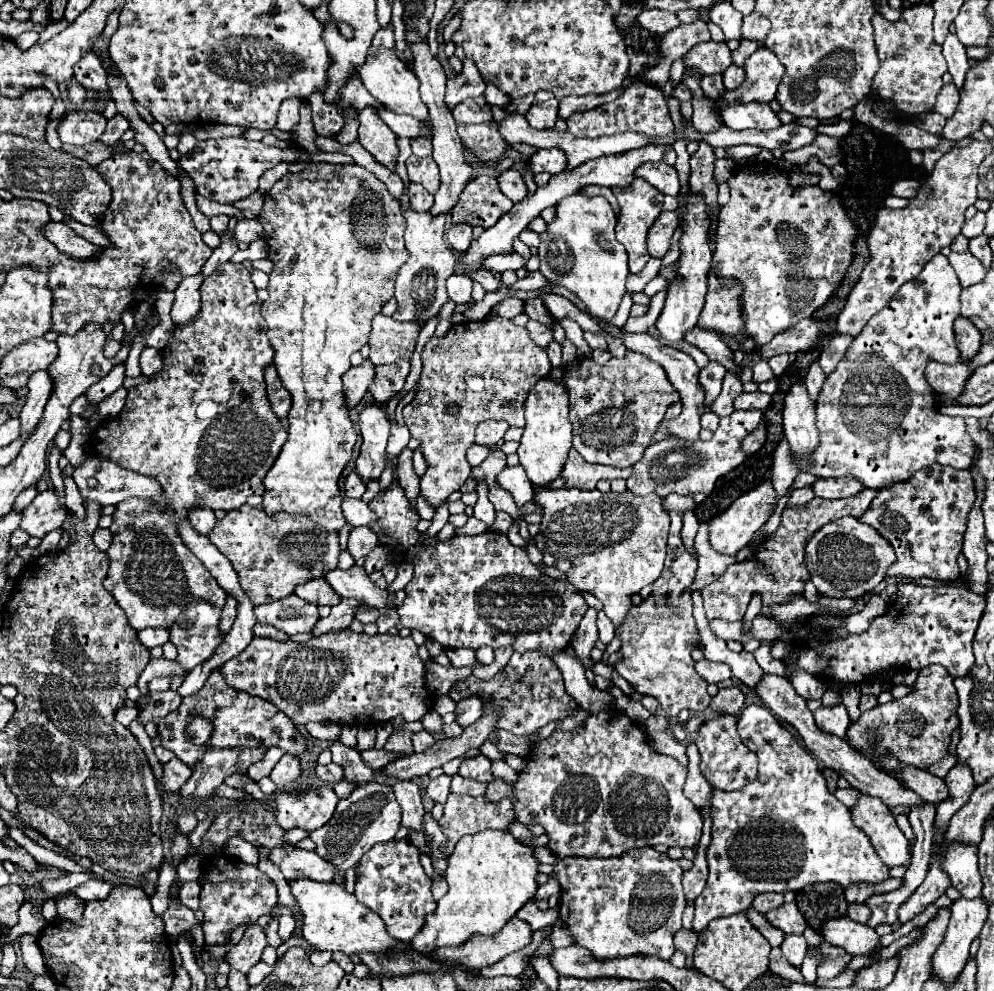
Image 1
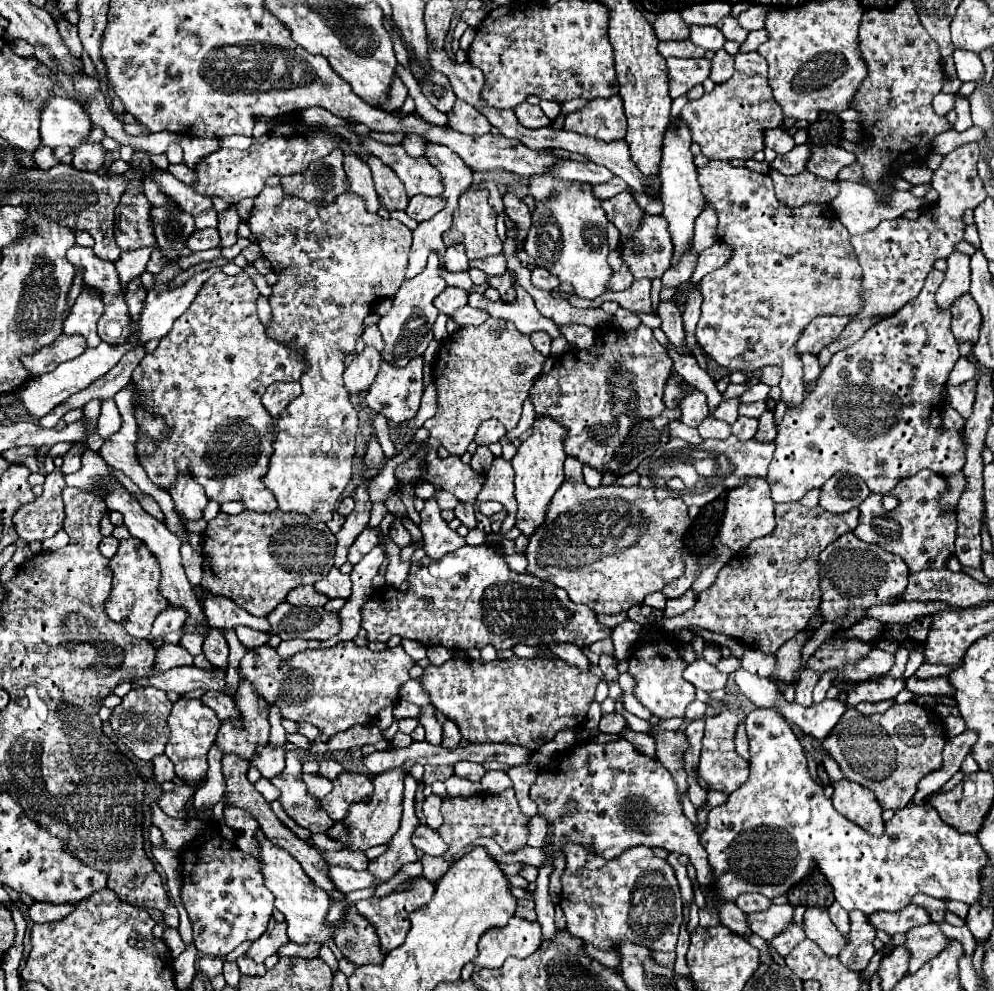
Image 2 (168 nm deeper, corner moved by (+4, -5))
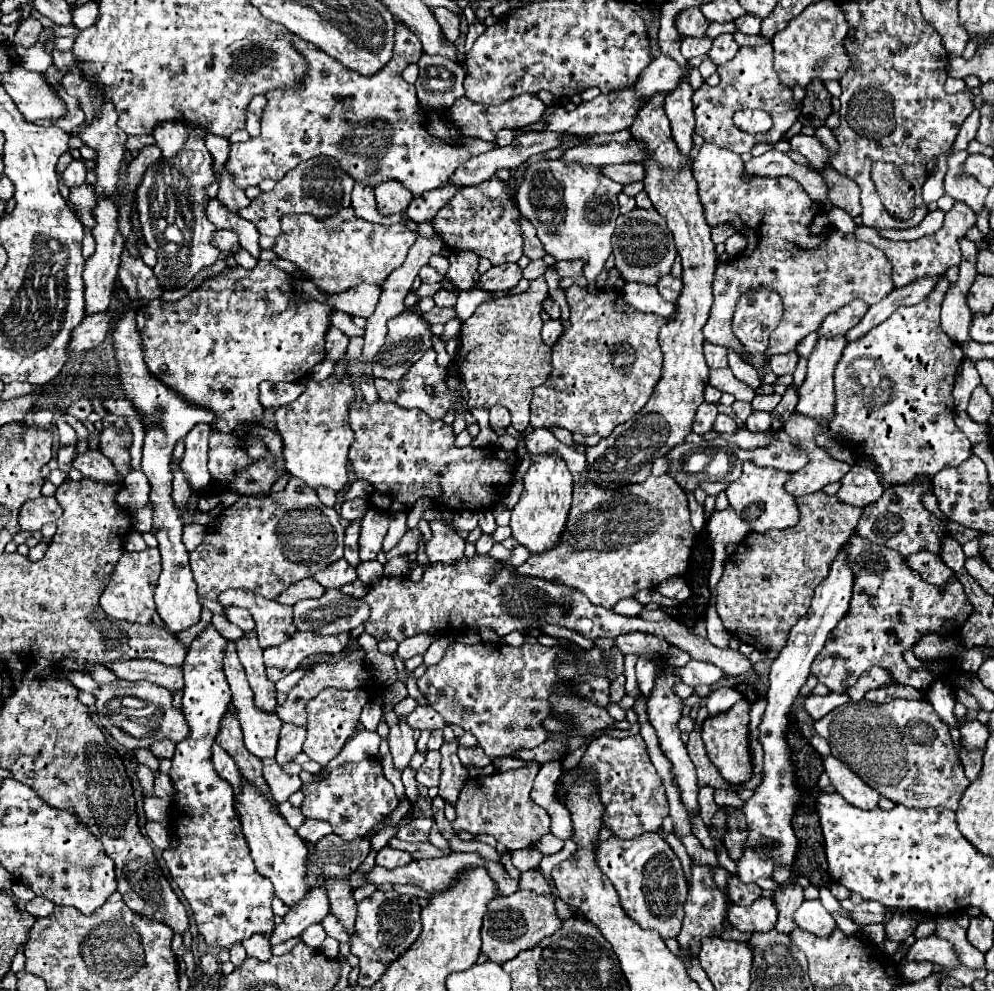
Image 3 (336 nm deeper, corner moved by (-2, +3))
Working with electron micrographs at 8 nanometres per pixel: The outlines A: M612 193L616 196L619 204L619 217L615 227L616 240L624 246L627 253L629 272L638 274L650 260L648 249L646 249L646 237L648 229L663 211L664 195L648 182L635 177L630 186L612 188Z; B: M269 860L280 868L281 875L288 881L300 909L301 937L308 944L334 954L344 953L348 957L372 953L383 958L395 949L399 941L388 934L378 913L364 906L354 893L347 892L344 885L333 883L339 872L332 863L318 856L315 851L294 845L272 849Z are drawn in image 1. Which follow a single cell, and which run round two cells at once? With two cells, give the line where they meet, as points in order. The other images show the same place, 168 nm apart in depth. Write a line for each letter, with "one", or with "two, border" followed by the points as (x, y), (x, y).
A: one
B: two, border (288, 881), (298, 875), (305, 875), (317, 881), (332, 883)

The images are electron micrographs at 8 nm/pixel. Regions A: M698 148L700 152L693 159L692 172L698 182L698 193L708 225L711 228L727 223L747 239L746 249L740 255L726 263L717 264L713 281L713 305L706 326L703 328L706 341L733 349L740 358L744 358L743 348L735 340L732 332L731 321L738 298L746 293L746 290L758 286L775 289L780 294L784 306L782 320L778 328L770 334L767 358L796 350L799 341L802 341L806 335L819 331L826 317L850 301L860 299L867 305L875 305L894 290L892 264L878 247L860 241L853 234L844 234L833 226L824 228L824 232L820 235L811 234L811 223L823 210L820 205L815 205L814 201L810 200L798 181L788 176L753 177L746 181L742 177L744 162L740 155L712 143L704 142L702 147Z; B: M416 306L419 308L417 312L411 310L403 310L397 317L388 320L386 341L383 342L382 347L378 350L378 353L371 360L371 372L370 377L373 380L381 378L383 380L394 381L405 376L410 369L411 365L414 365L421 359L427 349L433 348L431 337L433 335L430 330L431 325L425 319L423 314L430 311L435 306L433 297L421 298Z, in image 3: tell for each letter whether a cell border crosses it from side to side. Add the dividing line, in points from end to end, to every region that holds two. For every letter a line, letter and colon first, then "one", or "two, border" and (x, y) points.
A: one
B: one

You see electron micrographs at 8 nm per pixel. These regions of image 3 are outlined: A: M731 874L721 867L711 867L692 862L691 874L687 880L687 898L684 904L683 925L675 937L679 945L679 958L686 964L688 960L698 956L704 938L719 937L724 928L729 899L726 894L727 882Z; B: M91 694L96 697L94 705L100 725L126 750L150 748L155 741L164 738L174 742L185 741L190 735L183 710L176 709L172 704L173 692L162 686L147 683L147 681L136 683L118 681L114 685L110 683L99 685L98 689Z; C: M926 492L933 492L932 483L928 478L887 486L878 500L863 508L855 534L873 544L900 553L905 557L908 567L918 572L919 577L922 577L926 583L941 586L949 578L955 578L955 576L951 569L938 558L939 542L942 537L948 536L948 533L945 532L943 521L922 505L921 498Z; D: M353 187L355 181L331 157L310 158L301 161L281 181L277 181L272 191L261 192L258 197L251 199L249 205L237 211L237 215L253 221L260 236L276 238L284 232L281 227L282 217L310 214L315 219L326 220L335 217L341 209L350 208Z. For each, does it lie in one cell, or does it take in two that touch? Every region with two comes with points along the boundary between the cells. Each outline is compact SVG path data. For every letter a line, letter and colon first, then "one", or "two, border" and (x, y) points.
A: two, border (713, 867), (712, 878), (725, 894)
B: one
C: two, border (937, 555), (933, 552), (918, 550), (905, 557)
D: one

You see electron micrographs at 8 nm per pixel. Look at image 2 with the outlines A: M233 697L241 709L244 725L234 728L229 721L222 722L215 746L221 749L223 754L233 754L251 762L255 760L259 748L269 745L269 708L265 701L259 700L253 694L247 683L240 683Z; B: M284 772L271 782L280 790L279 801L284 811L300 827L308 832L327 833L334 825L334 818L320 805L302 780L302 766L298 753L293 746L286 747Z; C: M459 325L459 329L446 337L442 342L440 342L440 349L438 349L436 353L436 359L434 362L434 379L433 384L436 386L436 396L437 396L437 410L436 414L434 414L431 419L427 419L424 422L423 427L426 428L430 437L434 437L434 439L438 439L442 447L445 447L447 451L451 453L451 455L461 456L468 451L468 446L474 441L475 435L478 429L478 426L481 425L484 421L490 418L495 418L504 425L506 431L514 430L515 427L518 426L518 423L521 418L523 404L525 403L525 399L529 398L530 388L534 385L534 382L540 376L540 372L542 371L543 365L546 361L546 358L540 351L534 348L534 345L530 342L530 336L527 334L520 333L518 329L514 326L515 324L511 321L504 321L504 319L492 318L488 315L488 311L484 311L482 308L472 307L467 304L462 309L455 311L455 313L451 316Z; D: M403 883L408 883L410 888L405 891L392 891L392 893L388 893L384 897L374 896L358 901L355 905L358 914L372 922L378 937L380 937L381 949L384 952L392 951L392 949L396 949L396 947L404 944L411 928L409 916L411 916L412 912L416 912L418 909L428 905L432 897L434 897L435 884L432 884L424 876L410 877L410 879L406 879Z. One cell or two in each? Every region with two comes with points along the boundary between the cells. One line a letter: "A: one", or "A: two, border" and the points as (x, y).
A: one
B: one
C: two, border (490, 318), (476, 325), (466, 324), (460, 326)
D: one

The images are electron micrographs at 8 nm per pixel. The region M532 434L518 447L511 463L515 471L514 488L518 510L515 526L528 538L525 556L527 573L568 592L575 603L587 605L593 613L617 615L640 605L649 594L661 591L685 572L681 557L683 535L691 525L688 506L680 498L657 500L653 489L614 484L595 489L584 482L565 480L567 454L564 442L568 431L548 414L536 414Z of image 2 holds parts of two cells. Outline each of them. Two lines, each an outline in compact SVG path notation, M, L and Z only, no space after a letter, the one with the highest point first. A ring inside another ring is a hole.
M536 414L532 424L532 434L518 447L511 463L515 471L514 488L518 510L515 526L530 536L544 521L549 501L565 482L564 464L567 454L564 442L568 431L564 425L548 414Z
M565 480L549 501L544 521L528 536L525 556L527 573L568 592L575 603L587 605L593 613L617 615L640 605L649 594L661 591L685 572L681 557L683 535L691 525L688 506L680 498L657 500L653 489L614 484L595 489L584 482Z

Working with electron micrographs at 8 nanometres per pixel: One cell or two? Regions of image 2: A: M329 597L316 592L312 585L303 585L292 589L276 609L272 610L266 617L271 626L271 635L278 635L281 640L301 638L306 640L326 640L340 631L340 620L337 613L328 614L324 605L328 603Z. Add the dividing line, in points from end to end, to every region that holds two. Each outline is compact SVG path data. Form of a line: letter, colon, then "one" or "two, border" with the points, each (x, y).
A: two, border (286, 600), (297, 606), (320, 606), (322, 608)

